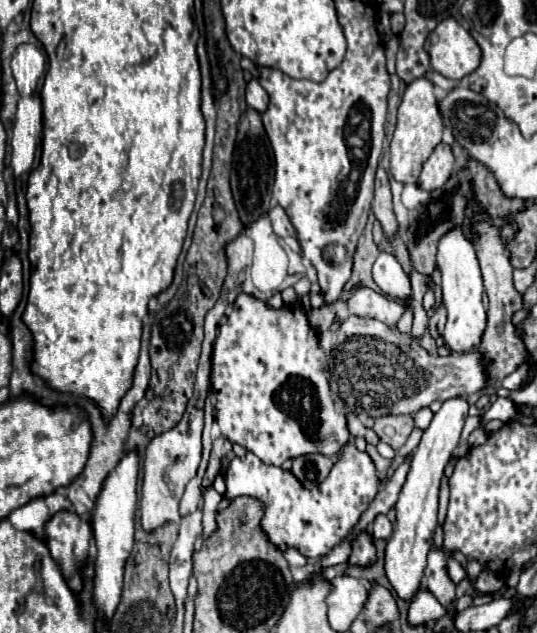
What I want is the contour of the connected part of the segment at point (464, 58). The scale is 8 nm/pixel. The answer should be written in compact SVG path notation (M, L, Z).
M445 18L437 24L425 42L425 50L431 68L453 80L461 80L481 62L481 48L455 18Z

